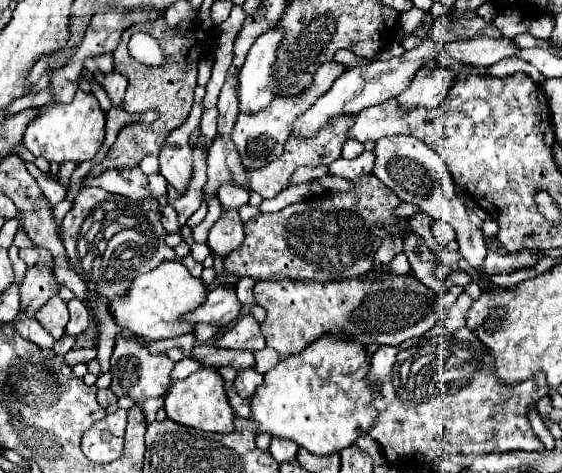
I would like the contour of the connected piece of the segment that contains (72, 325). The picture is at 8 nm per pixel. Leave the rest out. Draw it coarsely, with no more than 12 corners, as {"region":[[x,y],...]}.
{"region":[[79,300],[67,302],[71,318],[65,332],[79,334],[89,326],[87,308]]}

